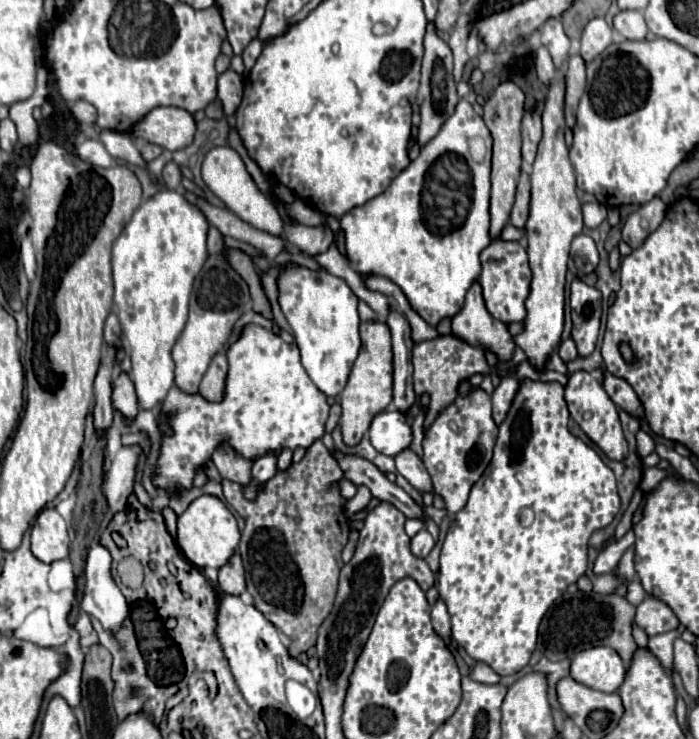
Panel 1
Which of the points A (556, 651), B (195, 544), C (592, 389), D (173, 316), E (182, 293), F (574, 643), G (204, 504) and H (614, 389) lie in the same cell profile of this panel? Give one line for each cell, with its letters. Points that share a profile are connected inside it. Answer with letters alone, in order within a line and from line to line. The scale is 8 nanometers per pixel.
A F
B G
C
D E
H

